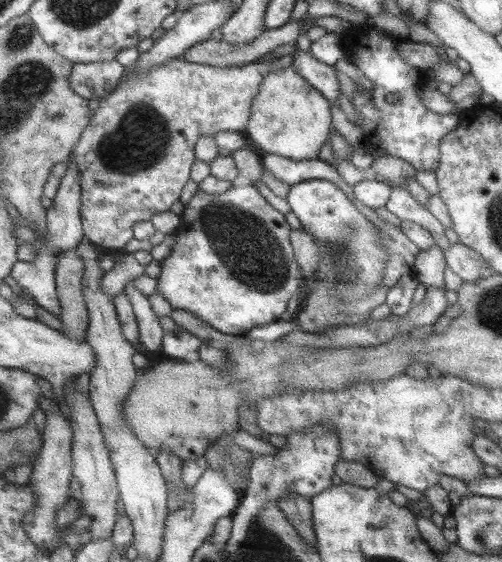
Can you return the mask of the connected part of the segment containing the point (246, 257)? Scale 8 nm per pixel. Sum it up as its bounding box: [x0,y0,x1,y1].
[155,185,301,335]

